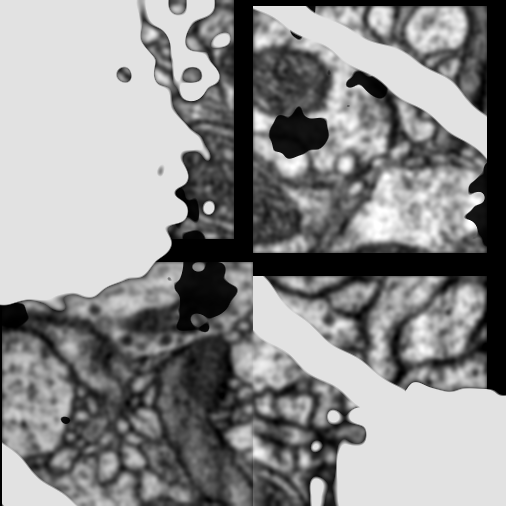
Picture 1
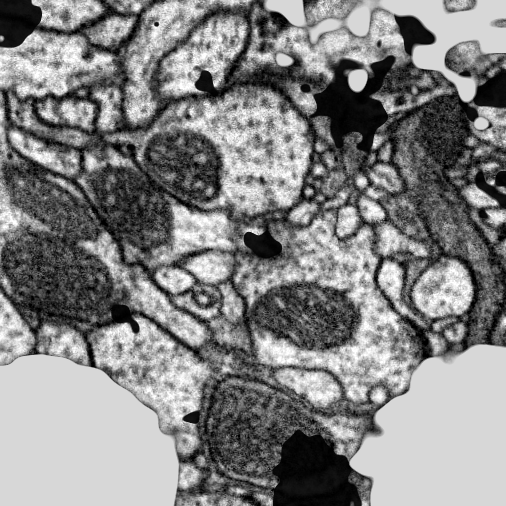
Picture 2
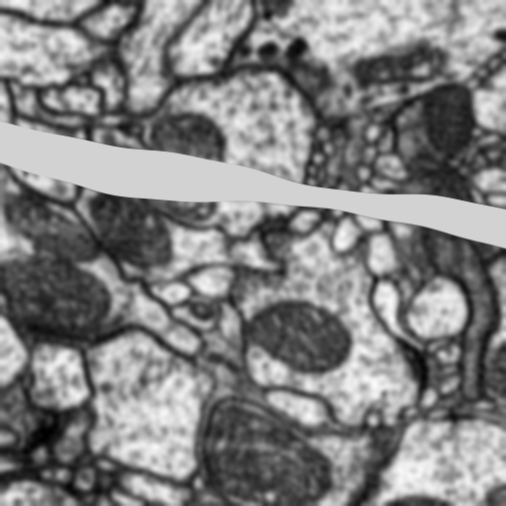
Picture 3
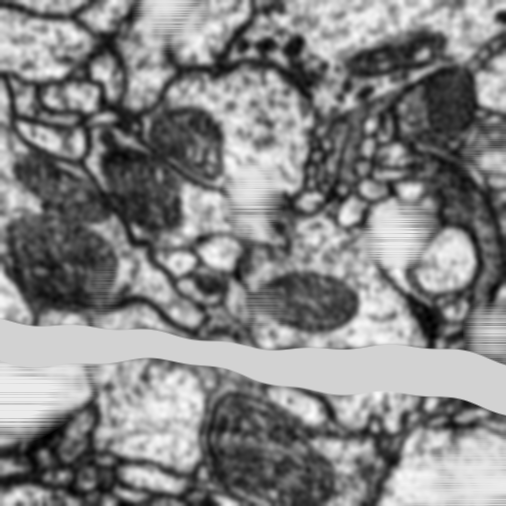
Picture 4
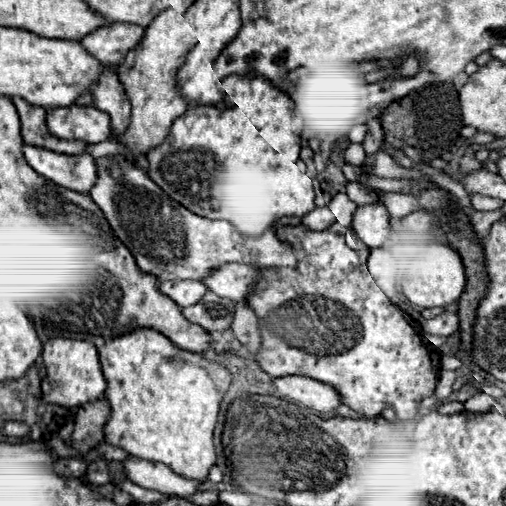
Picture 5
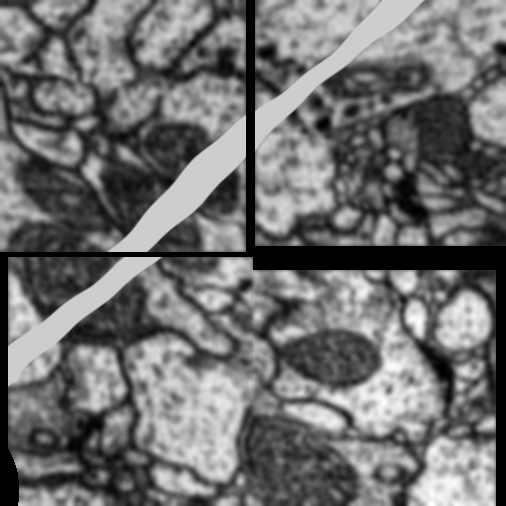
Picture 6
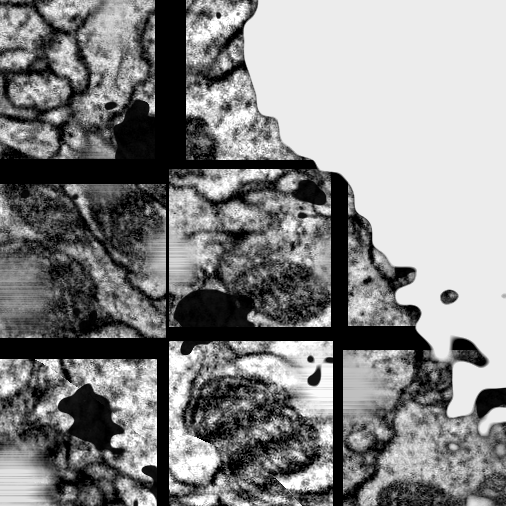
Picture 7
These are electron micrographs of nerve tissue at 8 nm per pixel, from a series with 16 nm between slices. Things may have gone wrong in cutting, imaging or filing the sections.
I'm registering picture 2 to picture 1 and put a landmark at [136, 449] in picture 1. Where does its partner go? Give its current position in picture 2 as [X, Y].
[375, 203]

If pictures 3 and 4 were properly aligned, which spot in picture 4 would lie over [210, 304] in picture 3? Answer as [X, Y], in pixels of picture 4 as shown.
[215, 277]

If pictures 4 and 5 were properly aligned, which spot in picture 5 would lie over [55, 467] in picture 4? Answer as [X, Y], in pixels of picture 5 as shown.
[68, 456]

